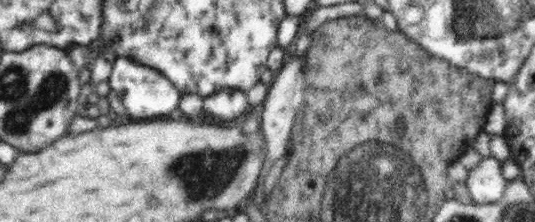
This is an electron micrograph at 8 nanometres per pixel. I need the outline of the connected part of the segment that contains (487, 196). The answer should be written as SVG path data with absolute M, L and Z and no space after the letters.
M490 155L468 171L465 184L476 203L494 204L504 196L508 180L504 178L500 165L502 163Z

